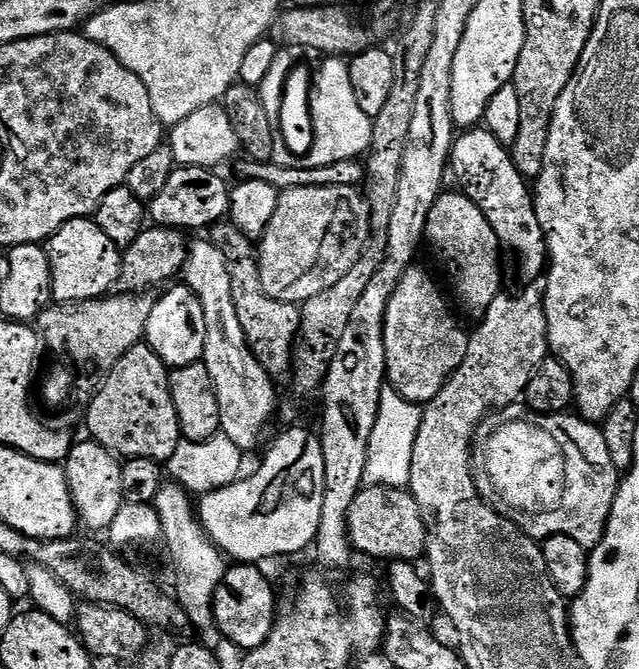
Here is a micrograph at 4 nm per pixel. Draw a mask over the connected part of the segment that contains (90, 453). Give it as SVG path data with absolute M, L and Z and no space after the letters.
M84 438L84 441L73 443L68 452L68 459L63 461L62 467L68 485L72 501L76 507L76 515L88 528L102 528L108 530L118 510L124 505L122 494L122 460L116 453L106 450L98 441Z

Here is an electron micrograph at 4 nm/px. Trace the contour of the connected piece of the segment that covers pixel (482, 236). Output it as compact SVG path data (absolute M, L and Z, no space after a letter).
M459 190L441 192L438 202L434 202L434 210L430 210L430 218L424 231L427 243L444 259L444 268L456 287L456 296L464 303L468 312L482 314L494 302L494 298L502 295L500 288L500 256L502 249L500 240L494 234L490 222L486 222L486 214L474 201Z

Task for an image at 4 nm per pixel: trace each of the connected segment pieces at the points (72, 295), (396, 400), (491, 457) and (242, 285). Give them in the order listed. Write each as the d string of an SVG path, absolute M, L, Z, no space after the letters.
M81 218L63 224L46 242L52 299L57 304L79 300L98 300L113 291L120 279L121 249L96 225L95 219Z
M390 386L384 387L378 406L378 422L374 422L374 434L370 434L365 485L373 488L407 489L410 482L410 462L414 458L414 442L418 438L421 415L421 405L411 404Z
M576 414L559 416L529 415L529 420L508 420L492 432L492 437L484 444L484 468L488 471L488 480L496 484L496 492L506 507L511 508L517 517L522 518L524 502L530 506L538 502L538 485L534 482L534 468L540 464L544 452L552 446L552 434L560 440L566 450L566 462L562 472L560 496L554 504L542 506L543 520L549 533L569 536L578 542L578 546L594 549L608 529L610 510L614 506L616 491L620 489L622 474L606 450L606 438L603 431L593 421Z
M233 223L213 224L210 240L228 260L229 274L233 280L232 298L250 350L271 377L279 378L283 372L285 375L291 369L292 349L296 347L296 335L300 332L300 308L265 294L260 284L260 267L254 257L253 241Z

